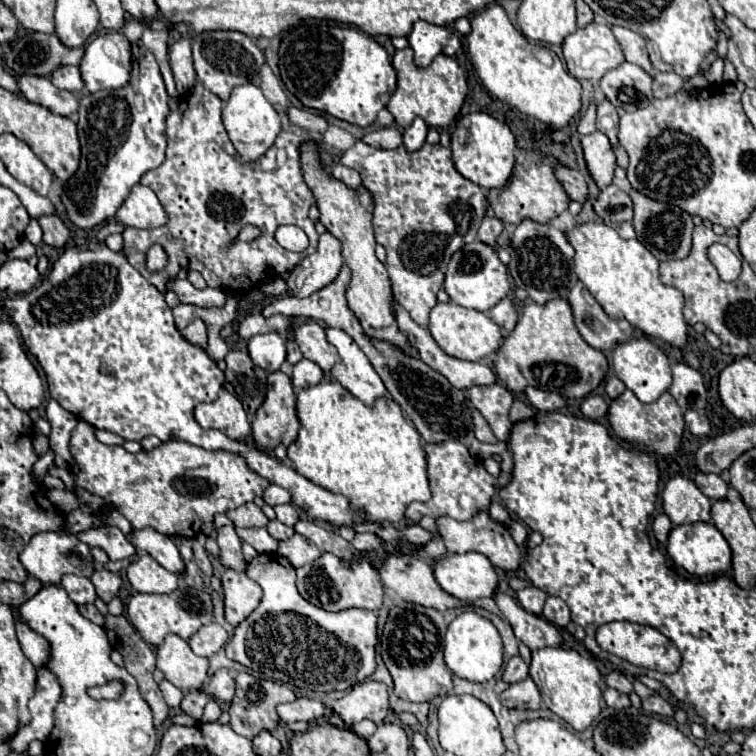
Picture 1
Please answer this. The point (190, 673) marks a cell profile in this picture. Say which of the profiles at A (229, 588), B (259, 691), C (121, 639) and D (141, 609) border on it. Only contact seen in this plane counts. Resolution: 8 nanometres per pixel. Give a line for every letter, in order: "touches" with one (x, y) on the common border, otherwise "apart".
A: apart
B: apart
C: touches (155, 657)
D: touches (172, 633)

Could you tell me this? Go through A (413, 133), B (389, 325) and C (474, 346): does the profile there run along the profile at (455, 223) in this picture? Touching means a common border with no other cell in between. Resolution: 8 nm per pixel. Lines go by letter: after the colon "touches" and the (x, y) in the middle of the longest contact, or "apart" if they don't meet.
A: touches (412, 151)
B: touches (372, 212)
C: touches (429, 315)

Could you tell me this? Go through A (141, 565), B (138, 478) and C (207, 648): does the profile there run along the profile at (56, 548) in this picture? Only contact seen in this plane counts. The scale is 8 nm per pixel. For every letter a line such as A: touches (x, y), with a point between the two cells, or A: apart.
A: apart
B: apart
C: apart

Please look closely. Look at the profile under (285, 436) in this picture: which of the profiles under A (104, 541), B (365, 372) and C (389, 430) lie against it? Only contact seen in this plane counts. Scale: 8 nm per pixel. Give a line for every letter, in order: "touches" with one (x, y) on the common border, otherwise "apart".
A: apart
B: apart
C: touches (297, 418)

